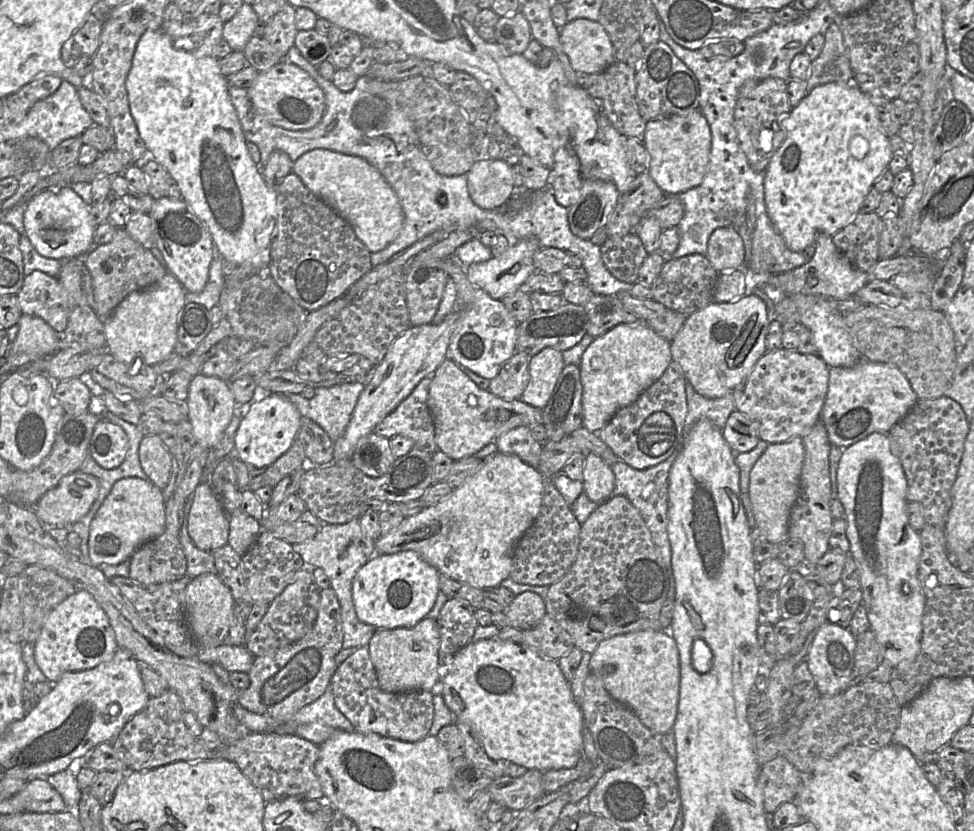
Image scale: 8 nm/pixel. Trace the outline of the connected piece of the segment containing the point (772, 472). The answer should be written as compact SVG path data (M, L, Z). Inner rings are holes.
M802 437L769 444L750 471L748 497L757 527L767 542L782 544L788 538L790 511L797 499L805 449Z

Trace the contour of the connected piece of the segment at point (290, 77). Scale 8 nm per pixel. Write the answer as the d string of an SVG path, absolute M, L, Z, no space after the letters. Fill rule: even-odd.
M284 59L259 72L248 95L255 110L270 123L287 130L309 130L317 126L325 113L325 94L309 73Z

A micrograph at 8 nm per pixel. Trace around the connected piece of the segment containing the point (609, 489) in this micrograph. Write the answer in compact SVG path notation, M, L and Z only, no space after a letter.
M593 452L584 457L584 492L598 504L606 502L613 495L615 475L611 467Z

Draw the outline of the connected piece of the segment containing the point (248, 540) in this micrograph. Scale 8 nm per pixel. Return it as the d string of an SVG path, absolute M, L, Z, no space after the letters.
M240 508L229 515L228 544L241 557L247 553L261 531L261 522Z

